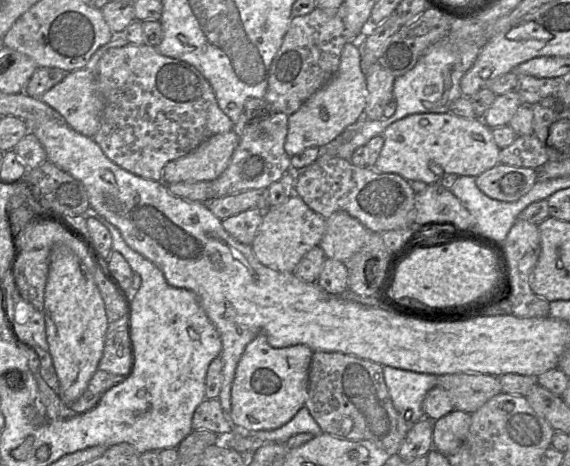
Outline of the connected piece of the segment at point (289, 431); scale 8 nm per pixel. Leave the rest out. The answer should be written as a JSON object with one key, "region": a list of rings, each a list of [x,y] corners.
{"region":[[[303,406],[296,415],[285,425],[273,430],[263,430],[250,433],[264,443],[266,442],[287,442],[287,440],[299,433],[310,433],[314,436],[320,435],[322,429],[315,419],[311,416],[306,406]]]}

